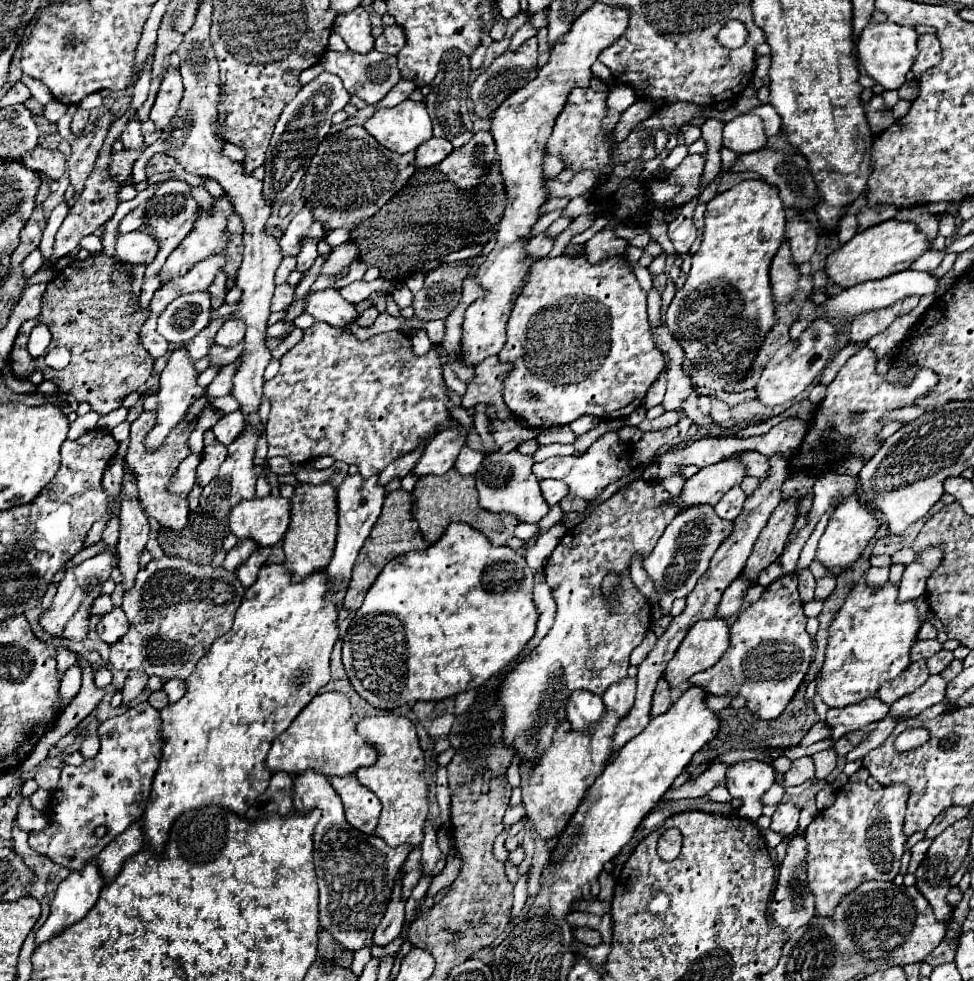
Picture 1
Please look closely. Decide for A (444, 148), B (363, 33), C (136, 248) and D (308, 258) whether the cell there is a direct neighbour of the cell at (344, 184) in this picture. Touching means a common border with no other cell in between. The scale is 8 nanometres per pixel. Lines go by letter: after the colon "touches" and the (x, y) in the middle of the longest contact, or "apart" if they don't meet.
A: touches (415, 160)
B: apart
C: apart
D: apart

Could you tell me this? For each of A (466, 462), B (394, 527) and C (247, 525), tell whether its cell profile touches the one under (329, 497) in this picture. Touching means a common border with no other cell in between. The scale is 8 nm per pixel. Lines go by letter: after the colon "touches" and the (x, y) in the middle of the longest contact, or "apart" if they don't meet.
A: apart
B: apart
C: touches (289, 520)

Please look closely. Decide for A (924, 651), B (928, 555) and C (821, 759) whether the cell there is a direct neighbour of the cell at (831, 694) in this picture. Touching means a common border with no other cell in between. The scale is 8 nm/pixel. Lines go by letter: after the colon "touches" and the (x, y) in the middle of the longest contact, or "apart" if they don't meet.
A: touches (910, 650)
B: touches (898, 595)
C: apart

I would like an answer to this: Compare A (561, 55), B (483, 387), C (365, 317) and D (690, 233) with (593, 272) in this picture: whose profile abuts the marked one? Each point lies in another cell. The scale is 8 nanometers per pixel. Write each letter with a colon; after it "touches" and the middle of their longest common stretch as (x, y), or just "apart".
A: touches (513, 306)
B: touches (503, 384)
C: apart
D: apart

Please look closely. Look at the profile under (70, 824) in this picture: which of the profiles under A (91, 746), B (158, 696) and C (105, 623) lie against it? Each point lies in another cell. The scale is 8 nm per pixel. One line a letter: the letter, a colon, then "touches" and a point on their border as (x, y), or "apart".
A: touches (99, 747)
B: touches (151, 705)
C: apart

